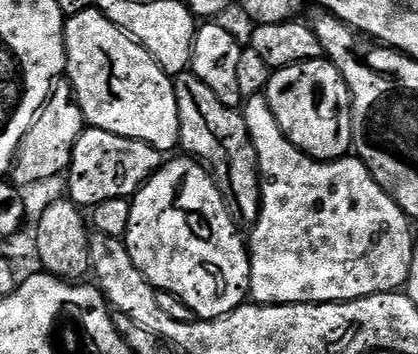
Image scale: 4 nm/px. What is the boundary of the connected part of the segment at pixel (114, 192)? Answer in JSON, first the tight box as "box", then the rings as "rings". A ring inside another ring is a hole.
{"box":[67,128,163,207],"rings":[[[86,128],[75,143],[73,158],[67,170],[68,200],[78,207],[92,207],[103,203],[103,199],[132,198],[162,164],[163,155],[147,143],[127,139],[123,135],[111,135],[111,131]]]}

